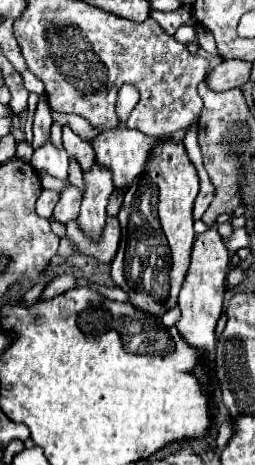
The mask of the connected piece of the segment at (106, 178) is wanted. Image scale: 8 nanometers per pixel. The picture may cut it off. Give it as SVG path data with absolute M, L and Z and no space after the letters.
M94 164L94 168L84 174L84 184L86 184L86 192L76 222L84 232L84 236L88 236L90 240L98 240L106 224L106 204L110 194L114 192L112 176L108 170Z

